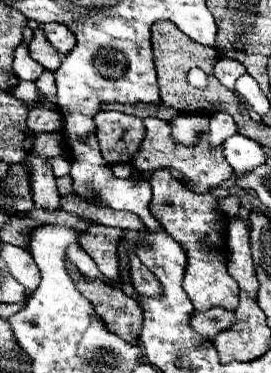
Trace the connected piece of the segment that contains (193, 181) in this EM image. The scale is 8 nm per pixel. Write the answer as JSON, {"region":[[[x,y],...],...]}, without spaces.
{"region":[[[146,117],[144,125],[146,125],[146,137],[142,141],[142,147],[138,149],[138,155],[132,157],[132,165],[140,173],[150,173],[156,169],[174,169],[182,175],[182,183],[196,193],[200,193],[200,185],[210,185],[210,177],[224,177],[234,173],[226,157],[222,157],[222,145],[210,147],[208,133],[200,137],[198,145],[188,147],[188,145],[178,145],[178,141],[172,141],[170,121],[162,121],[158,117]]]}

